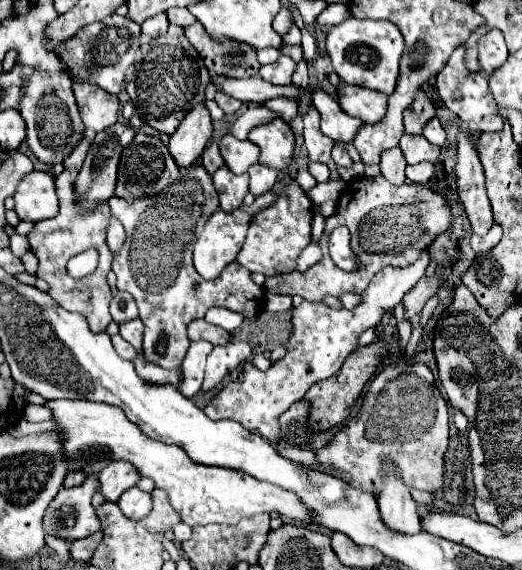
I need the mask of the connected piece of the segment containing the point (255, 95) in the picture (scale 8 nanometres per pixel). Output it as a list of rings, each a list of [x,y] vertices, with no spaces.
[[[213,76],[211,82],[221,88],[227,96],[241,100],[241,102],[255,102],[255,104],[263,104],[269,98],[275,96],[287,96],[297,100],[297,86],[271,86],[269,82],[263,82],[263,78],[251,76],[245,80],[235,80],[235,78],[225,78],[225,76]]]

